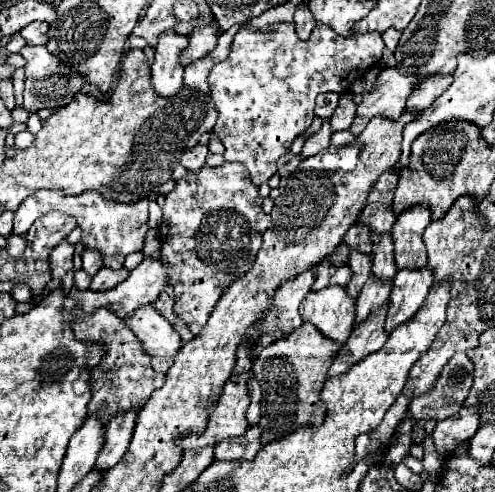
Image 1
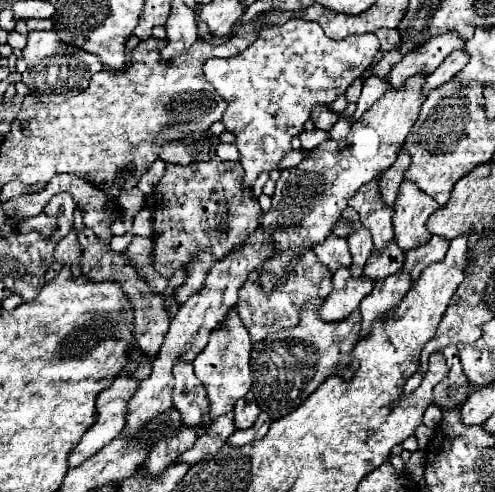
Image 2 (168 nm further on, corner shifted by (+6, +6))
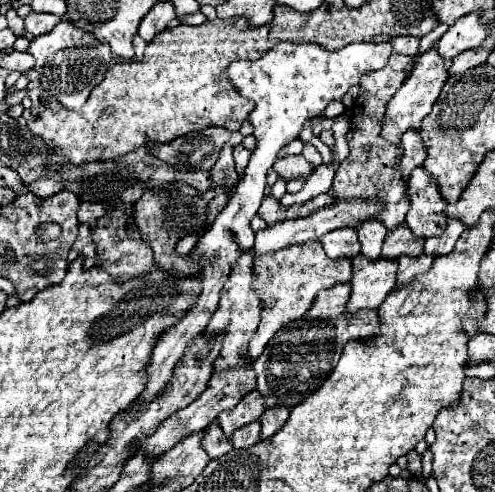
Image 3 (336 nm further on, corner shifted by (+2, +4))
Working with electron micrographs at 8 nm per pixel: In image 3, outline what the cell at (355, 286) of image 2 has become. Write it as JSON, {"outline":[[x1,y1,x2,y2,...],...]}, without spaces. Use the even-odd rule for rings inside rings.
{"outline":[[363,254,353,258,351,274,351,296,347,302,347,312,357,312,361,308,379,308,385,296,395,286,397,262,379,258,377,262,367,260]]}

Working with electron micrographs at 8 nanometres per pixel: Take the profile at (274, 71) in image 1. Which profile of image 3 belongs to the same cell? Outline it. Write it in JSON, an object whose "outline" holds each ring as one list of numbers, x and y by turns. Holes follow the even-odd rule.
{"outline":[[279,42,273,50,263,54,259,60,237,60,237,62,231,62,231,66,227,66,225,74,233,84,233,88,239,90,241,96,255,102,255,108,253,112,249,112,247,122,253,126,253,138,257,140,257,146,251,152,249,164,239,184,231,192,227,206,217,214,213,226,199,238,197,246,187,256,193,262,203,262,201,270,195,276,197,282,201,284,197,302,193,304,191,310,185,312,183,318,179,318,175,326,171,326,169,330,165,330,165,334,161,334,161,338,157,338,149,366,145,370,145,378,147,378,145,390,129,408,119,412,121,418,137,414,143,404,149,404,167,386,175,364,181,360,185,346,189,346,193,338,199,338,203,334,207,322,217,310,219,292,225,284,225,278,231,272,233,262,237,262,237,258,241,258,241,254,249,250,249,246,253,246,255,232,251,230,249,222,261,206,263,190,267,186,267,172,279,158,279,152,299,136,299,132,303,130,303,124,309,118,319,116,329,102,343,100,349,88,359,84,361,74,383,68,391,52,393,48,389,42,355,42,335,52,329,52,323,46,317,46,311,42,297,42,297,44]]}

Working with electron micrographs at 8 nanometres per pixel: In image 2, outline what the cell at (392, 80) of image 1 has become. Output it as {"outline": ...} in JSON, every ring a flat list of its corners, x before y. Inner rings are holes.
{"outline":[[445,32,439,36,431,36,421,48,405,54,405,58,397,66,393,66,391,76,389,76,391,88,395,90,401,88,407,78,419,72,431,74,451,52,461,50,463,46,465,46,465,40,461,40,457,32]]}

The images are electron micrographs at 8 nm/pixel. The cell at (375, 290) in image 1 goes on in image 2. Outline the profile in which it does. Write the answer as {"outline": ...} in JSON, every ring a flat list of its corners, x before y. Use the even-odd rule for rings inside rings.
{"outline":[[391,240,385,250,371,252,371,256,363,268,363,276,371,278,375,282,383,280,385,276,397,272,403,266,403,260,405,260,405,252,395,244,395,240]]}

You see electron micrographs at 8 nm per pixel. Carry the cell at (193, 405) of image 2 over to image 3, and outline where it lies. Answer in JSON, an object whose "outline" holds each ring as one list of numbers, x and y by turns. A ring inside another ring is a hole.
{"outline":[[211,422,205,430,203,430,203,438,201,438,201,446,205,448,205,452,211,456,211,458,219,458,223,454,227,454,233,446,231,446,231,440,225,438,221,426,217,422]]}

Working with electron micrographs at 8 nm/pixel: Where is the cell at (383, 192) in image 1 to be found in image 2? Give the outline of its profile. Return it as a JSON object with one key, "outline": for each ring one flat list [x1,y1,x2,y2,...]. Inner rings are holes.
{"outline":[[399,150,397,160,383,172,383,176,381,176,381,180,379,180,379,190,381,190,383,202,395,204,399,184,403,182,403,174,405,174,405,170,409,168,409,164,411,164,411,156,409,156,405,150]]}

